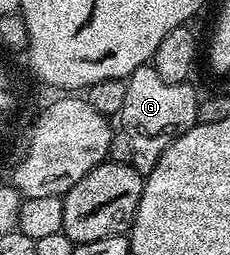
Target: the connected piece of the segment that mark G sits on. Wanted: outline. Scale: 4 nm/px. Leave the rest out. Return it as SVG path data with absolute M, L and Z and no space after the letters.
M151 63L138 66L138 70L131 72L126 79L126 106L122 106L118 120L124 123L122 132L130 138L133 151L131 165L146 177L166 149L198 123L200 100L191 83L166 82Z

